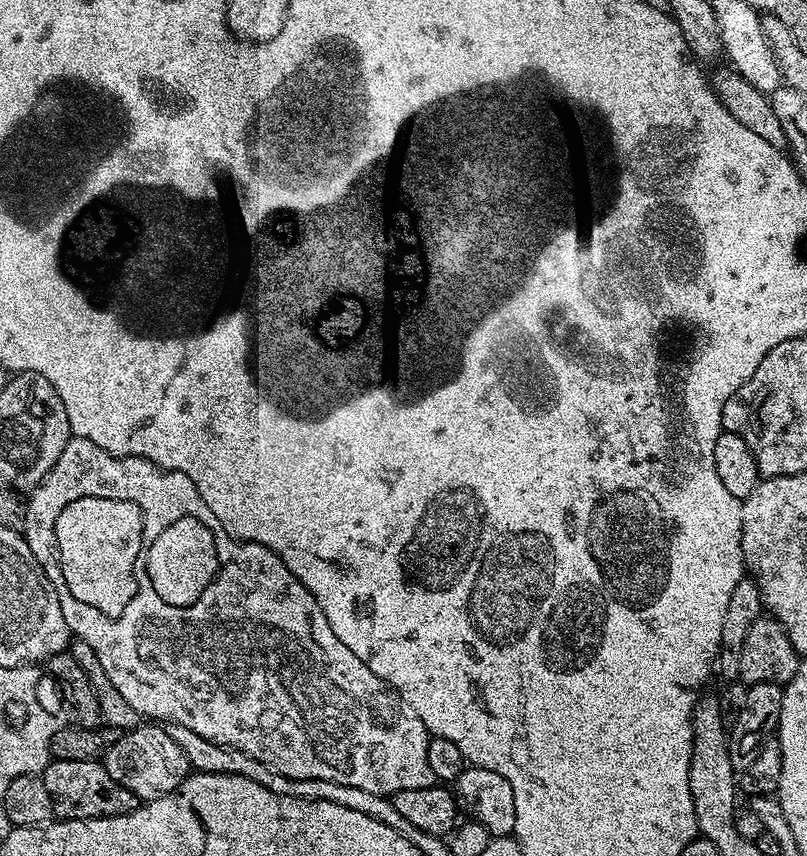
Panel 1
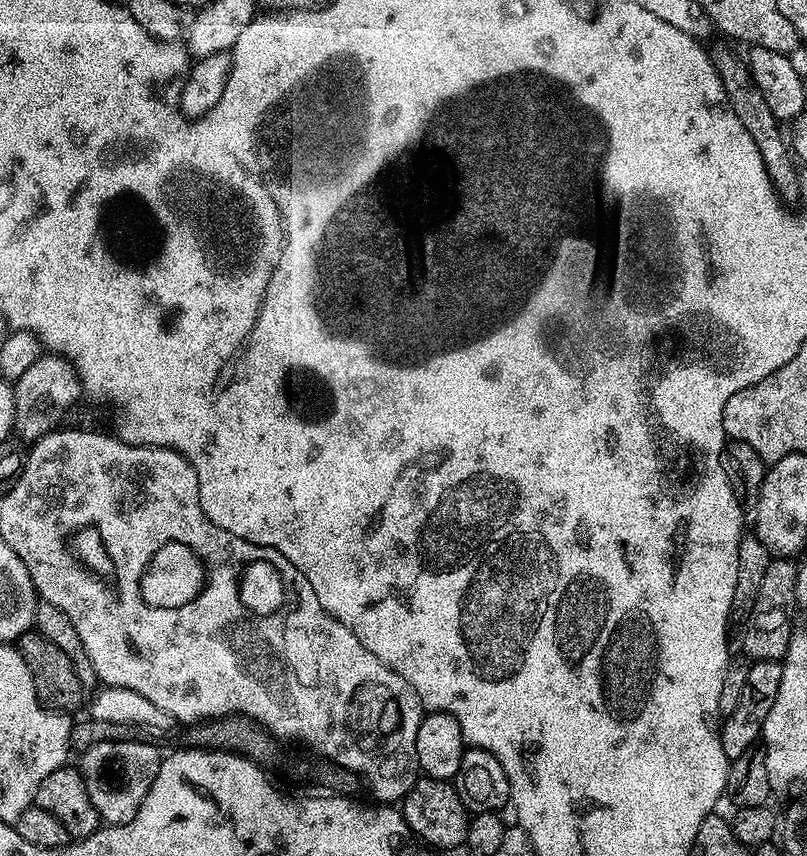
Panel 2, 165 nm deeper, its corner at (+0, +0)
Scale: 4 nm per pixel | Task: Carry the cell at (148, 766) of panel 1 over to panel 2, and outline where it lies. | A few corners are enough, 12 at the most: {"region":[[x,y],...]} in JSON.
{"region":[[98,742],[79,757],[105,825],[138,814],[160,769],[152,742]]}

